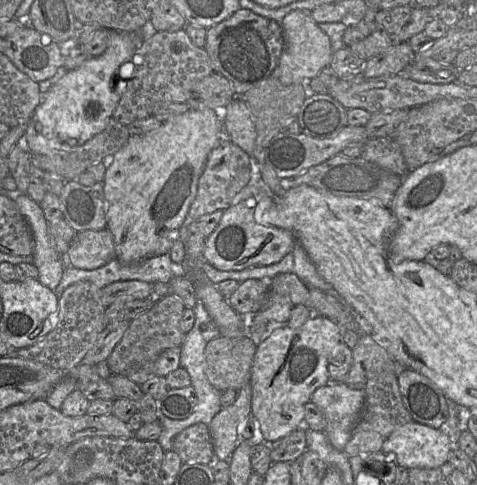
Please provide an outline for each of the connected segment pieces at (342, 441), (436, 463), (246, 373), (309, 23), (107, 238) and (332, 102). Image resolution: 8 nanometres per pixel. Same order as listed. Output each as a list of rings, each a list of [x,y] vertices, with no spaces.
[[[328,383],[317,388],[309,401],[316,404],[324,414],[324,433],[331,445],[343,451],[362,413],[364,389],[354,389],[344,383]]]
[[[411,421],[394,430],[382,451],[398,466],[410,469],[436,468],[448,462],[451,441],[443,429]]]
[[[219,336],[209,341],[205,348],[205,374],[209,382],[221,392],[228,389],[239,391],[250,382],[251,369],[257,345],[249,336],[230,338]]]
[[[294,10],[281,22],[284,49],[279,58],[279,80],[284,85],[301,83],[315,77],[323,68],[329,66],[332,58],[331,42],[327,34],[311,16],[309,10]]]
[[[107,229],[78,232],[64,258],[64,268],[97,269],[116,258],[112,233]]]
[[[328,94],[308,97],[296,117],[301,133],[324,139],[335,136],[347,123],[347,110]]]

